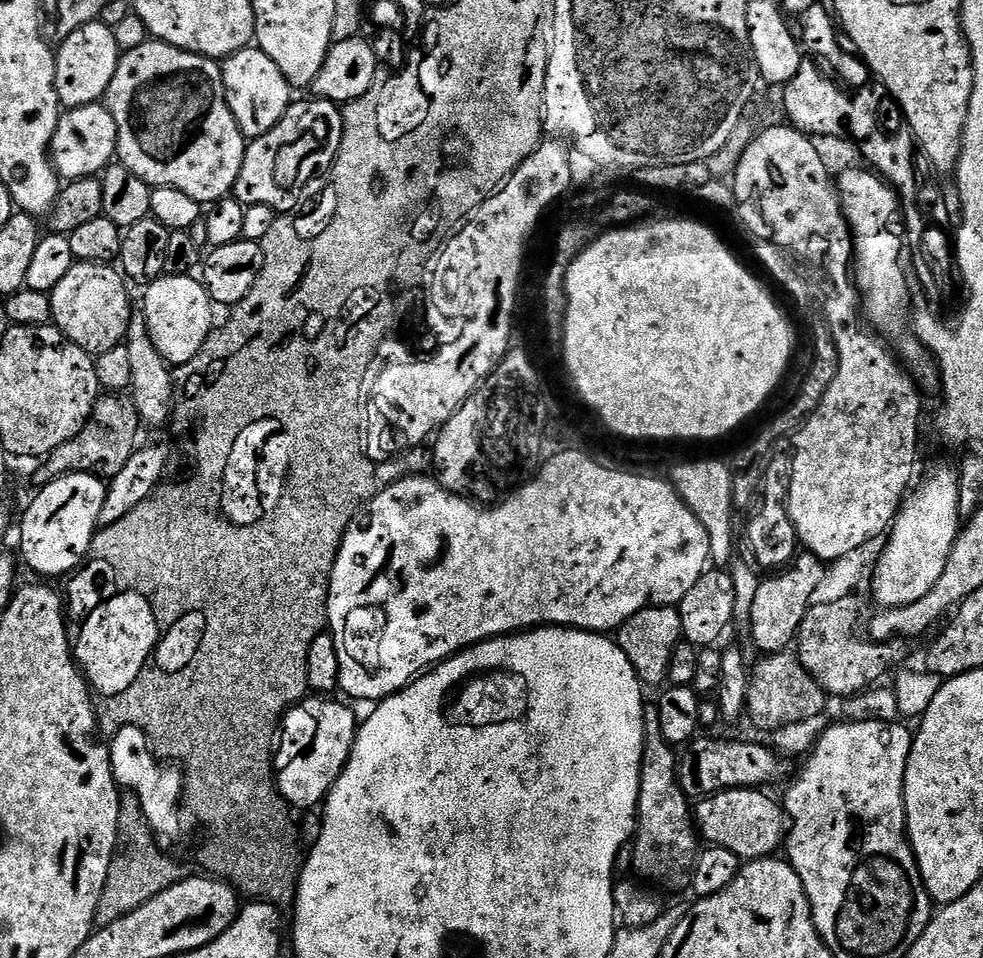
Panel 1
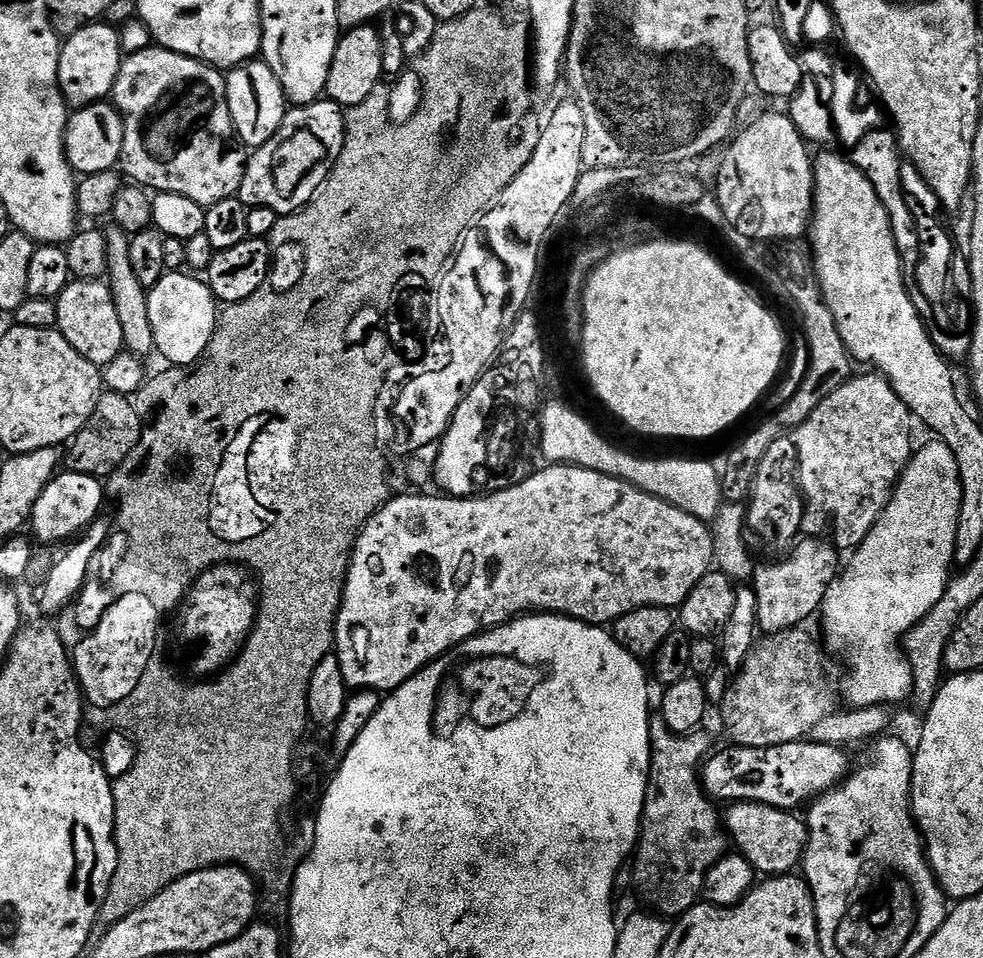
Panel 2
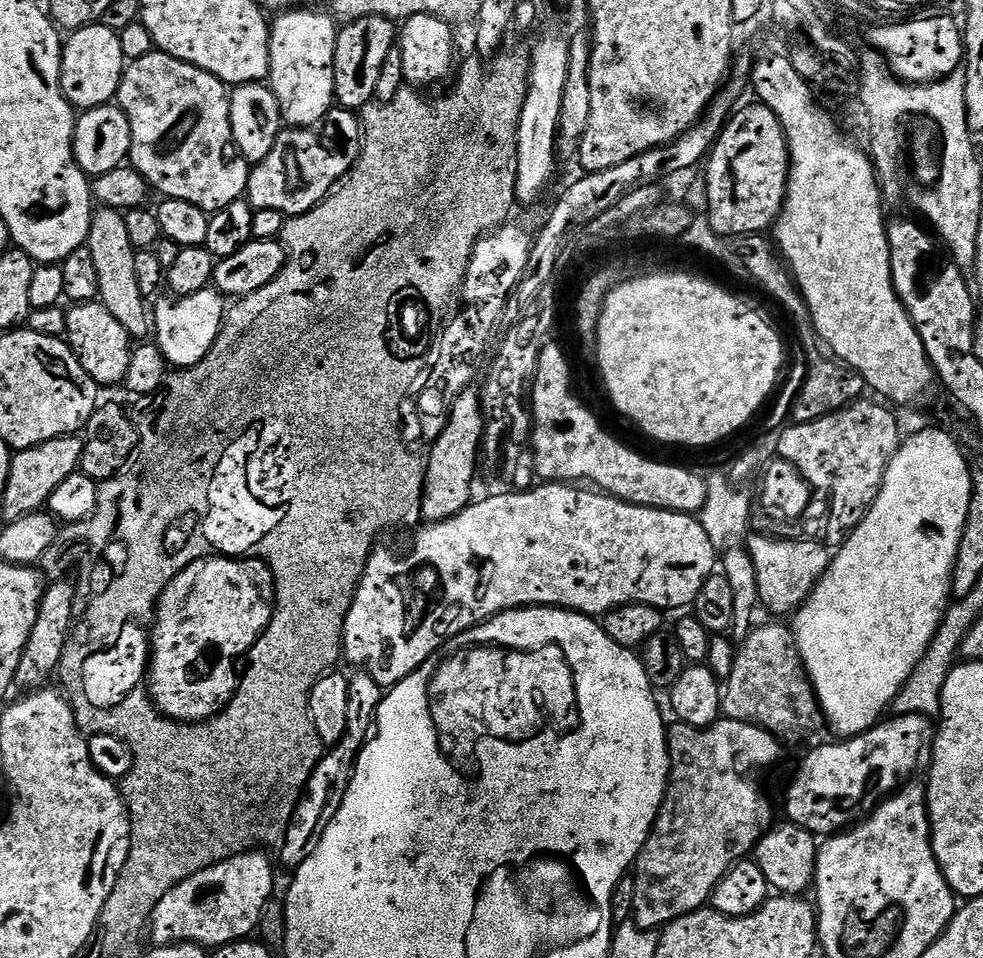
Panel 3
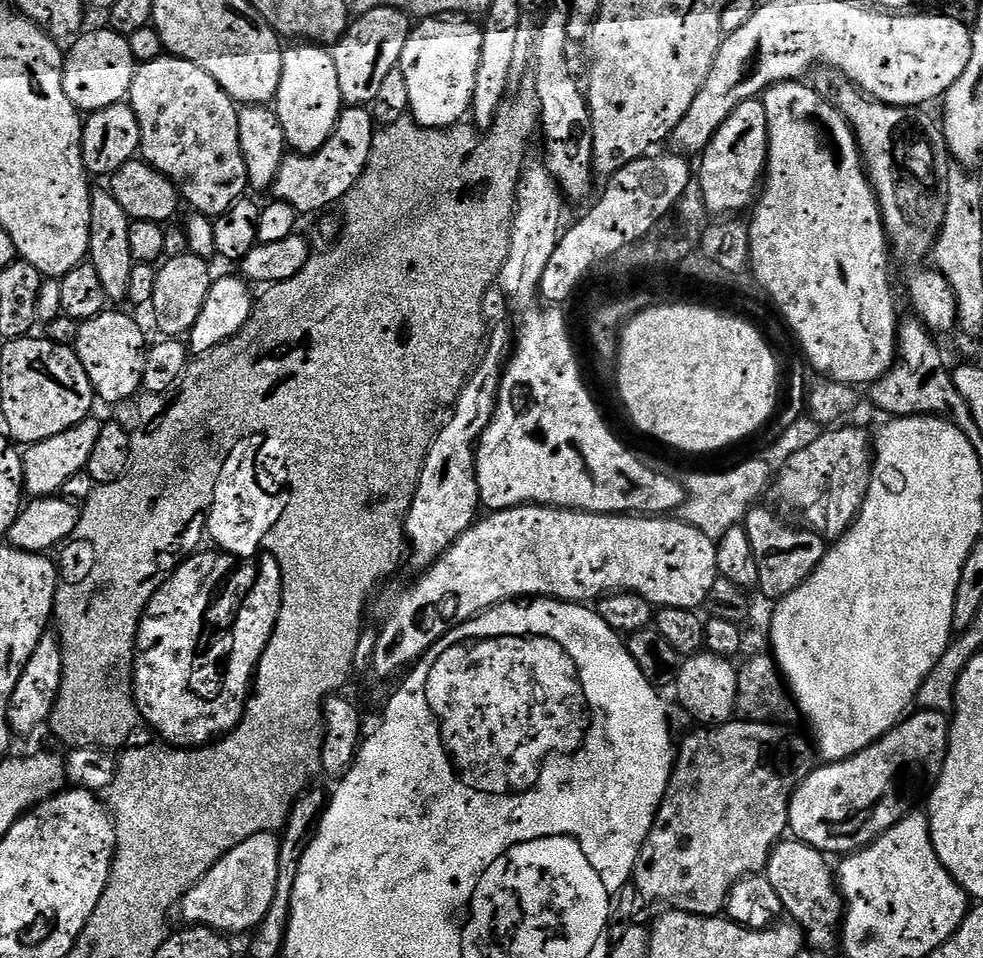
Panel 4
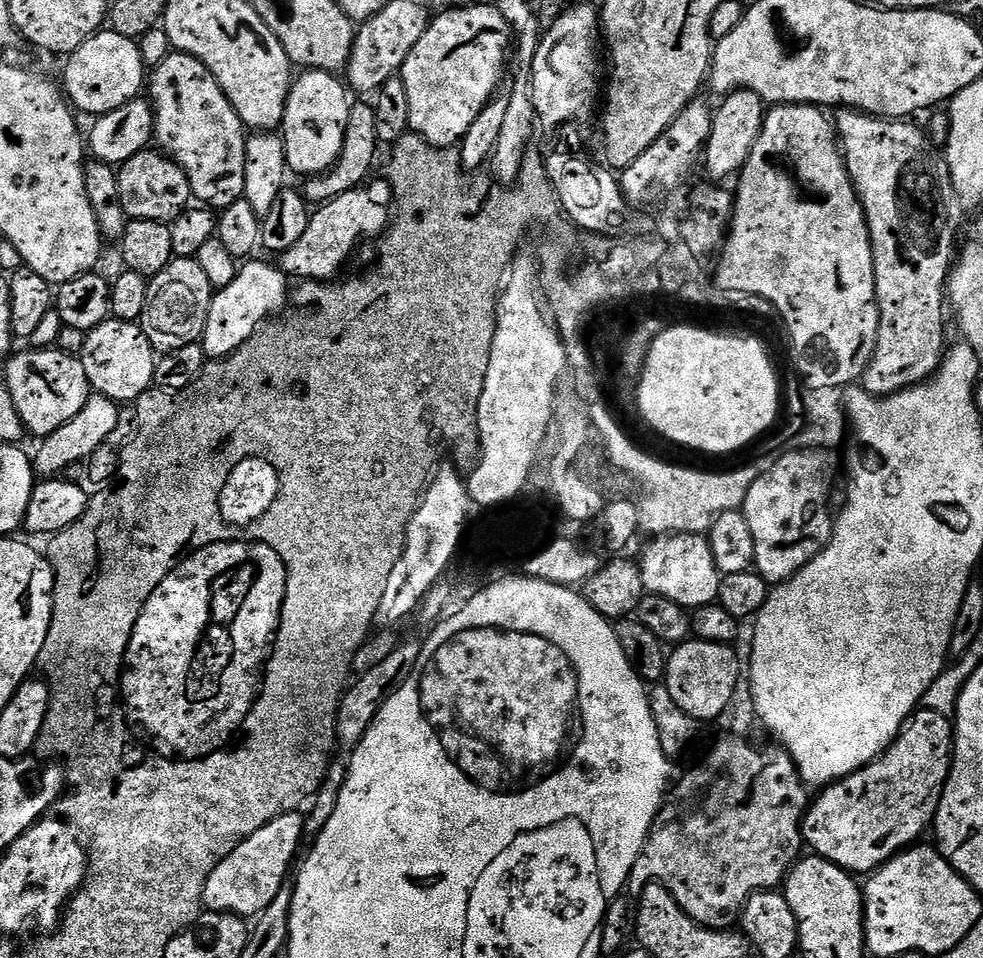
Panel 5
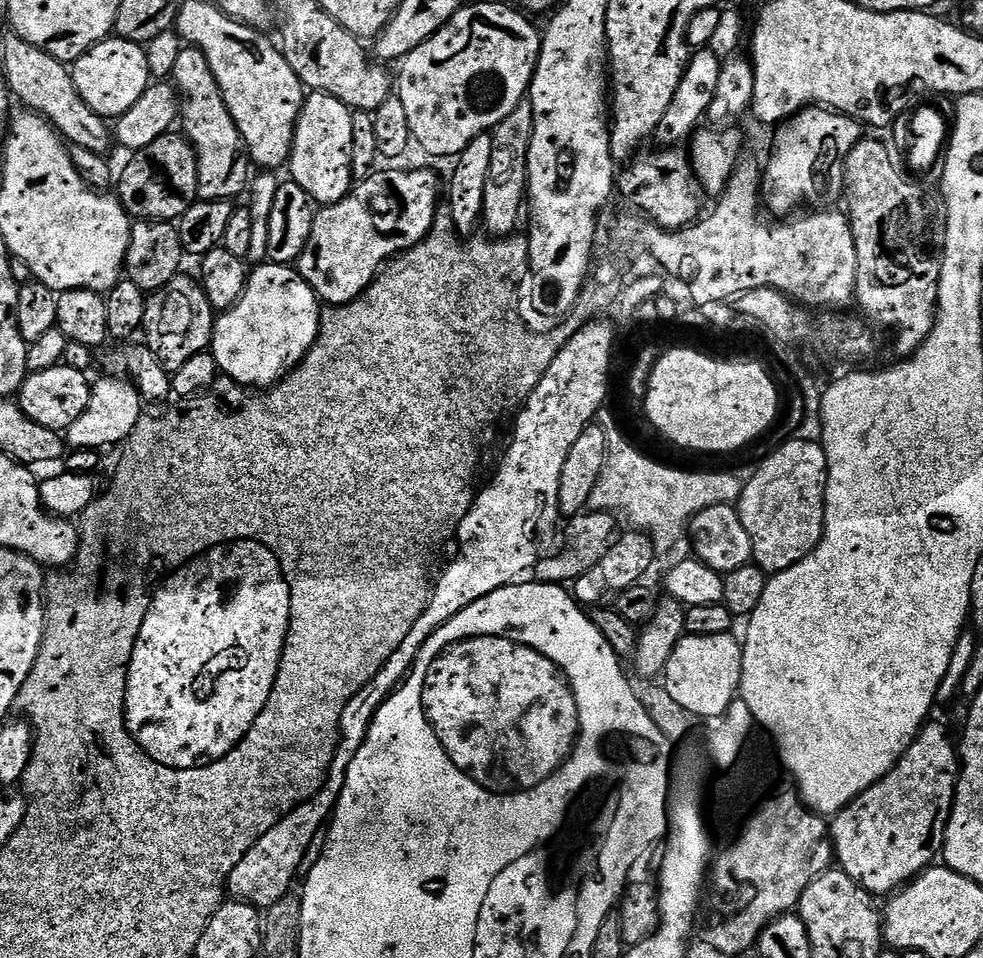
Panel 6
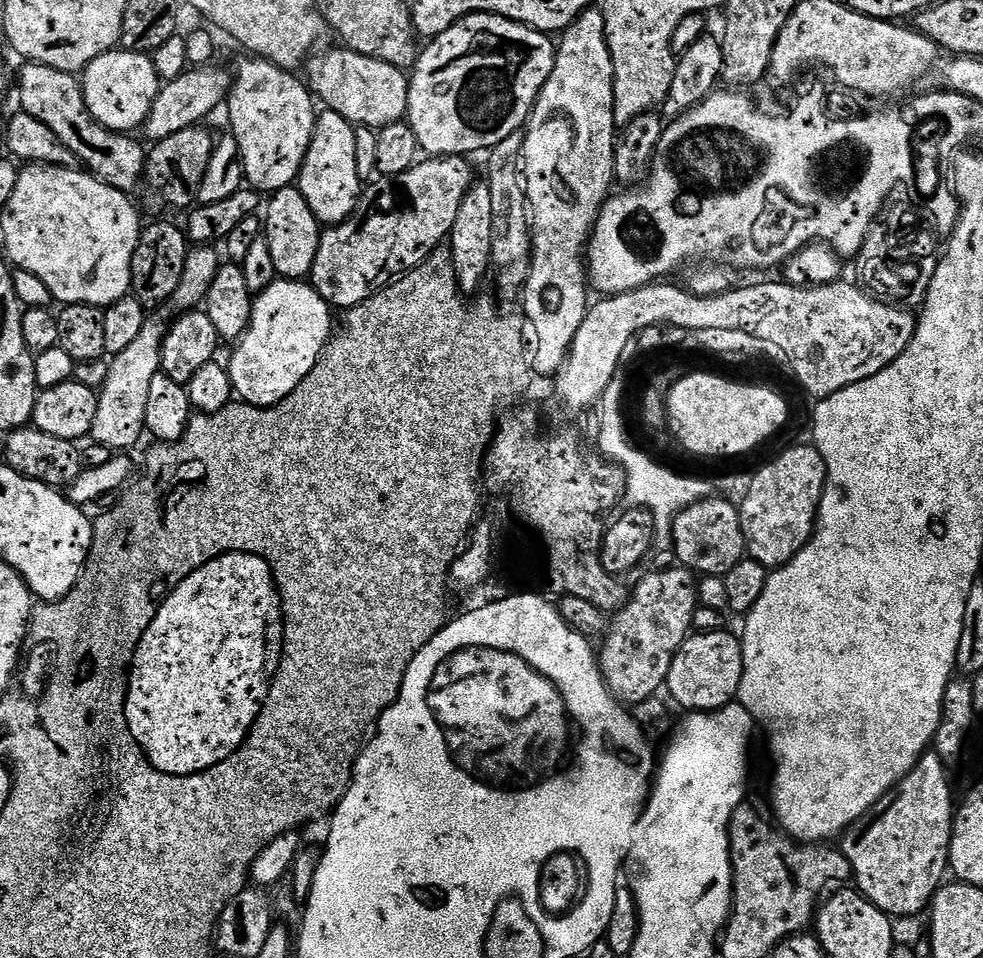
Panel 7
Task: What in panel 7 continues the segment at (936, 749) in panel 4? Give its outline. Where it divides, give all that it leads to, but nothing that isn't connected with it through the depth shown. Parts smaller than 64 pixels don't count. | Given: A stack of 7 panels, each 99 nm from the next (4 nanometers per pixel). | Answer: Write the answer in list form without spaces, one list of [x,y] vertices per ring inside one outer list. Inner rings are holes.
[[[936,751],[925,752],[910,774],[903,776],[893,791],[843,833],[842,851],[848,859],[848,865],[852,867],[855,887],[861,896],[887,912],[889,917],[916,916],[923,908],[925,911],[949,875],[948,851],[952,841],[954,800],[952,804],[952,780],[948,772],[949,765]]]

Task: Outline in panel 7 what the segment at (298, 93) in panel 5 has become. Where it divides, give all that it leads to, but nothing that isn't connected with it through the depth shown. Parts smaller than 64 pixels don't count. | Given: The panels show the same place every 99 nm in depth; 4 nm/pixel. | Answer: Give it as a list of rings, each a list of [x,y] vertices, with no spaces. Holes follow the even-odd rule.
[[[324,110],[317,115],[316,129],[298,177],[298,187],[321,225],[341,224],[355,212],[362,195],[362,177],[356,161],[356,128],[342,118],[342,114]]]

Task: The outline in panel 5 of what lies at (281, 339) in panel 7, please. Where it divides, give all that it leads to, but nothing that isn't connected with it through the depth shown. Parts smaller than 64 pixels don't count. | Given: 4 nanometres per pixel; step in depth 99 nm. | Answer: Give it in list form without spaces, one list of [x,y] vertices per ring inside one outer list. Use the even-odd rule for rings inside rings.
[[[260,258],[249,259],[237,271],[234,282],[230,282],[228,288],[219,289],[213,295],[202,341],[205,354],[213,361],[223,360],[231,355],[232,352],[238,351],[253,334],[260,331],[265,321],[285,311],[286,305],[290,300],[290,287],[288,288],[289,277],[275,263],[272,264],[263,264]]]

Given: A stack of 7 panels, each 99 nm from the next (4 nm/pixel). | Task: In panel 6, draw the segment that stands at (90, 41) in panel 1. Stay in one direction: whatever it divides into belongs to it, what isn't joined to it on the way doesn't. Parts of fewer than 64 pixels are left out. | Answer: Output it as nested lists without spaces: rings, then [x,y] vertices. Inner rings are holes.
[[[119,38],[100,41],[87,54],[79,56],[70,71],[78,94],[101,118],[119,118],[124,112],[129,112],[140,101],[150,83],[145,49]]]

